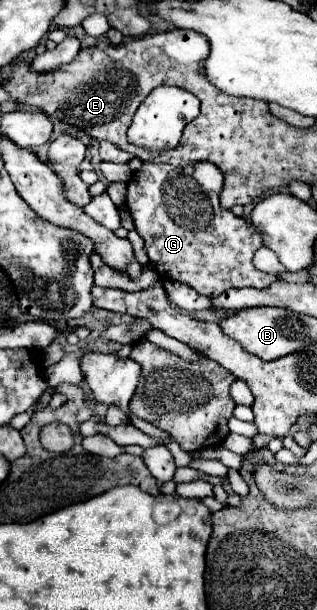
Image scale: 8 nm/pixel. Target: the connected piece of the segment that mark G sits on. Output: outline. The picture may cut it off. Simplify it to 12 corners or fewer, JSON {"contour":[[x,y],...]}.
{"contour":[[143,162],[127,208],[163,278],[265,288],[211,162]]}

